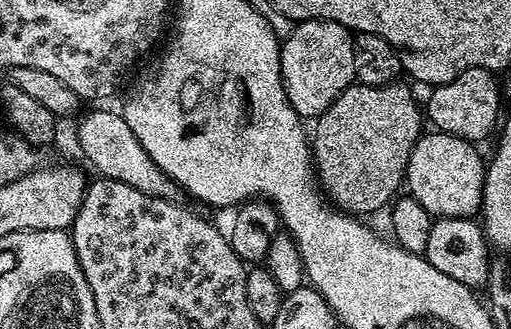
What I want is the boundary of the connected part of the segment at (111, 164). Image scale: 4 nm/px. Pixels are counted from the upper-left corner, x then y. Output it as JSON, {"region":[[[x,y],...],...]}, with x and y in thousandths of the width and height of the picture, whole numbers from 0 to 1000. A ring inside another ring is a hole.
{"region":[[[186,325],[180,343],[153,359],[155,453],[170,474],[170,489],[188,514],[194,538],[211,538],[229,556],[252,556],[252,568],[268,568],[268,581],[284,581],[284,593],[313,599],[325,611],[341,611],[354,578],[341,550],[331,547],[319,520],[292,483],[284,447],[252,398],[252,374],[245,374],[239,340]]]}

